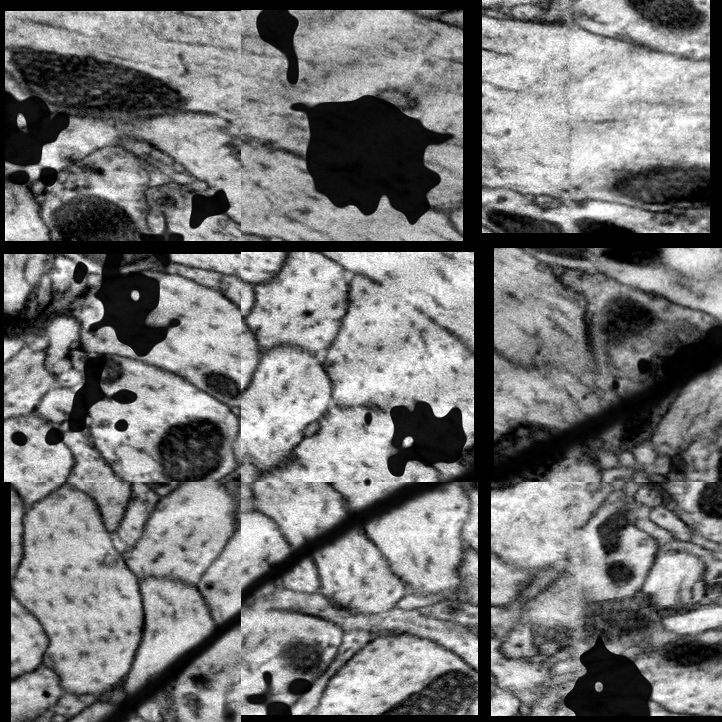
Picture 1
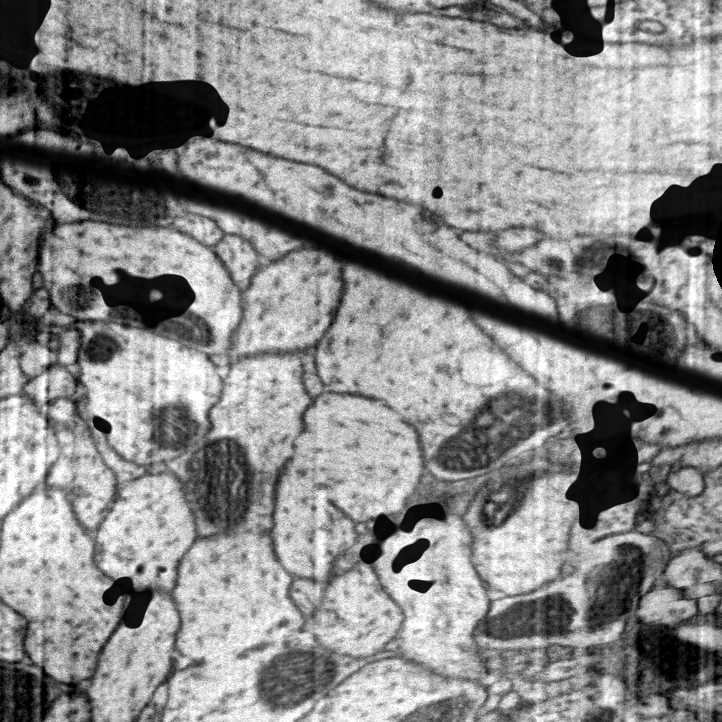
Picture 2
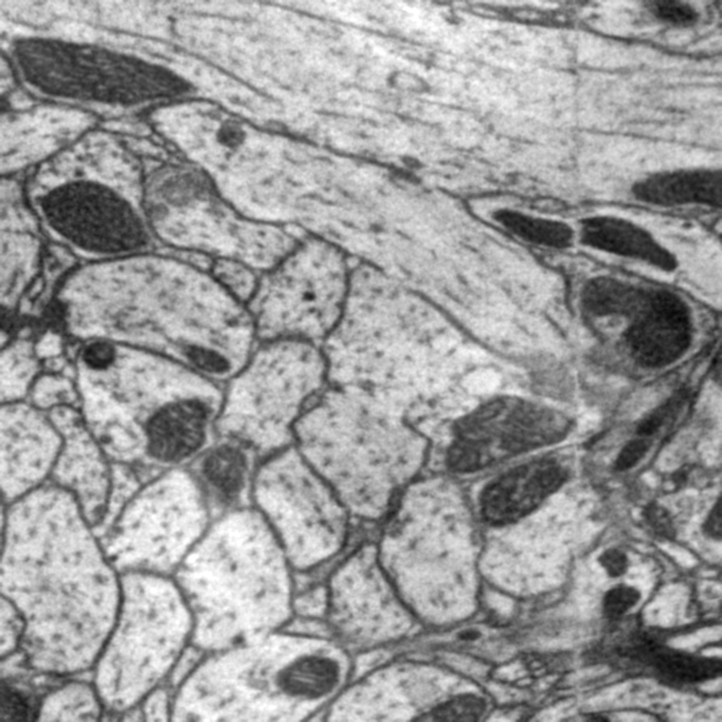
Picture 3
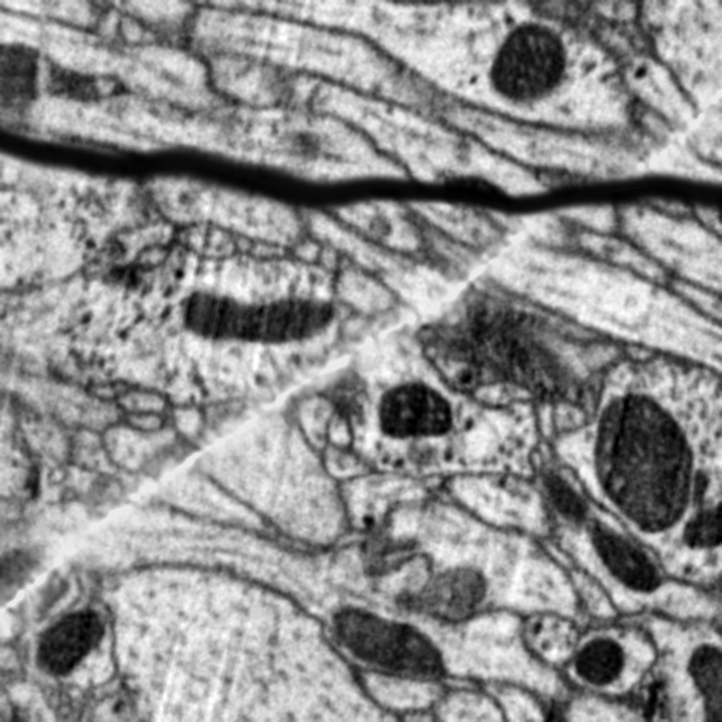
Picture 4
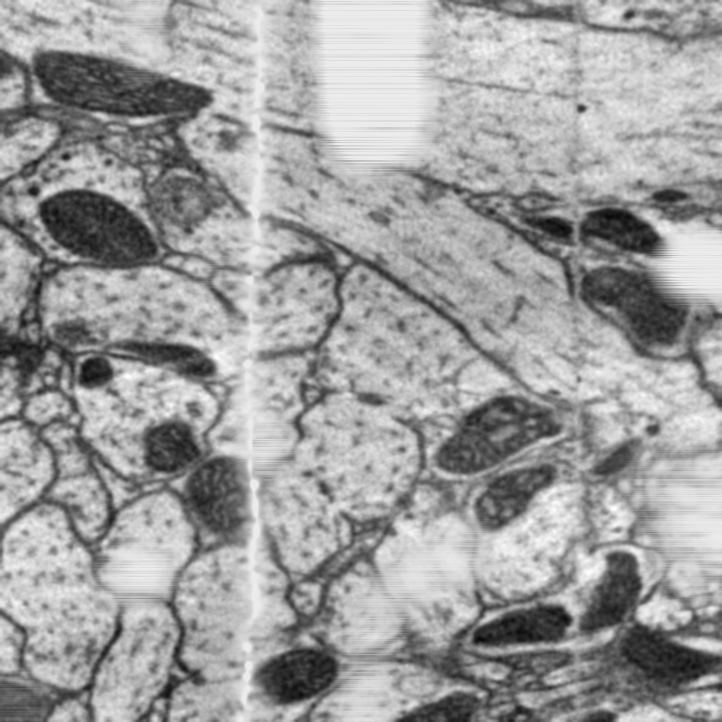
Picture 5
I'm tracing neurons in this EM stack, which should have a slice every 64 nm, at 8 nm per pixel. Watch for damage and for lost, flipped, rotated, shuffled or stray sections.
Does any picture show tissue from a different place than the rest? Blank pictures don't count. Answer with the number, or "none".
4

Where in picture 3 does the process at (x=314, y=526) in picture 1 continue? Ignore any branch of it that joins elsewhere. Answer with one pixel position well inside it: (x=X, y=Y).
(x=294, y=500)

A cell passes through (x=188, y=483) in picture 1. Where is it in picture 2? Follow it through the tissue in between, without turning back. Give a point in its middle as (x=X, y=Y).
(x=150, y=527)

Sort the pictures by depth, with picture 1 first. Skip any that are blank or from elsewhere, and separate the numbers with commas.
1, 3, 5, 2

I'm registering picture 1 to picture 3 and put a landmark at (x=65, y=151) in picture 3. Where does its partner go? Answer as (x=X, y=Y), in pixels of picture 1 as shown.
(x=71, y=164)

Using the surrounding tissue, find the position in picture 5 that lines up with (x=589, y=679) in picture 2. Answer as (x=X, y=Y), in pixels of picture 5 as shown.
(x=585, y=686)

